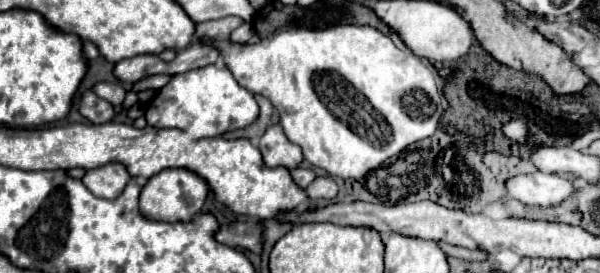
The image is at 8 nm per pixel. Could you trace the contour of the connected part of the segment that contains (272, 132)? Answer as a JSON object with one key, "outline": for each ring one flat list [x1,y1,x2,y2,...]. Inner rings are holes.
{"outline":[[273,124,267,128,267,132,259,140,259,150,263,154,263,162,269,168,297,168,303,160,303,152,297,144,289,142,283,128,279,124]]}

